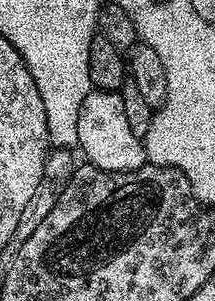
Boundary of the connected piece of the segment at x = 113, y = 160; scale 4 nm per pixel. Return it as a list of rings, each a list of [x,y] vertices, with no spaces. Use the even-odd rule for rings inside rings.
[[[92,90],[83,109],[79,109],[79,141],[77,147],[86,155],[92,166],[104,171],[130,171],[144,167],[145,145],[142,139],[131,133],[131,125],[123,113],[123,101],[116,91]]]

